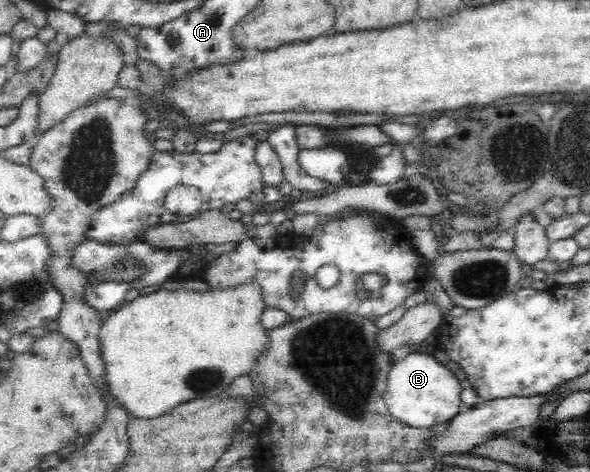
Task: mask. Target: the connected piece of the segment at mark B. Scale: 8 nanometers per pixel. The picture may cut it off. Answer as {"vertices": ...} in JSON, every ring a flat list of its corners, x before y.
{"vertices":[[408,353,404,358,394,359,382,397,390,415,400,423,414,429,431,429,432,426,451,421,460,413,463,383,435,354]]}

